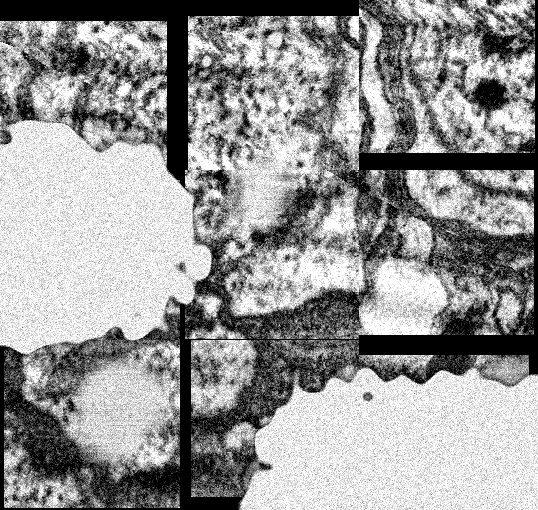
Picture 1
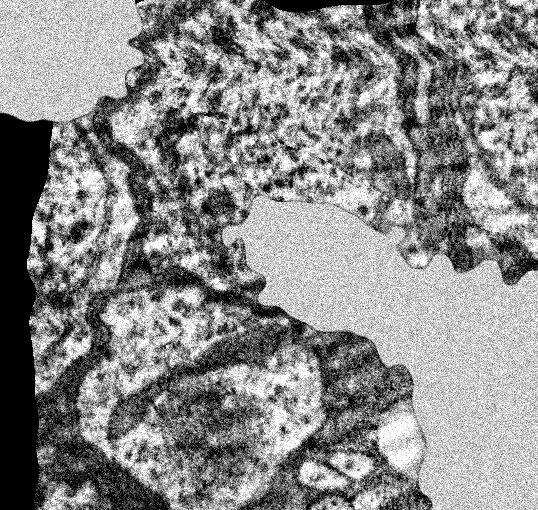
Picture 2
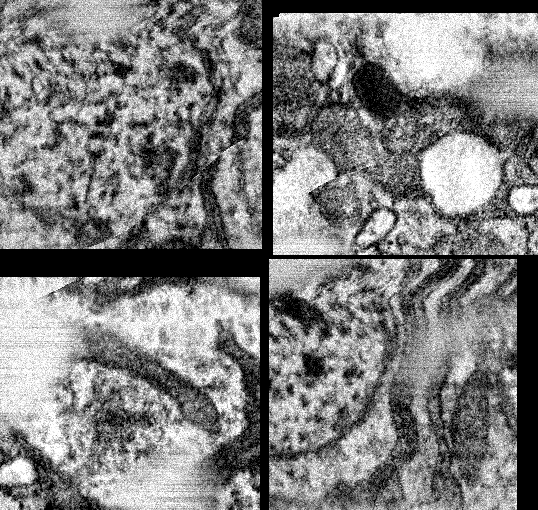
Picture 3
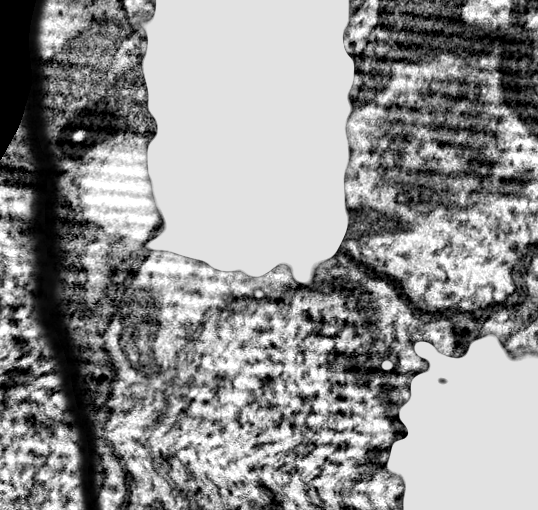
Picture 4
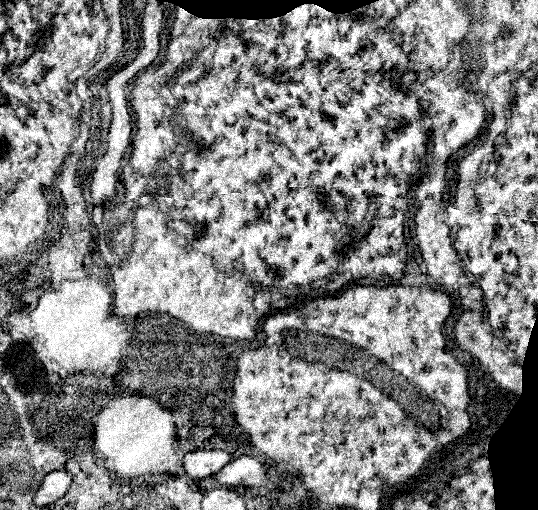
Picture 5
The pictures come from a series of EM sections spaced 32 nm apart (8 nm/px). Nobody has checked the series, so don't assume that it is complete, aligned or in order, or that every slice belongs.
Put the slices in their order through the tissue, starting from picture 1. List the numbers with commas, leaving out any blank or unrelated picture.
1, 5, 3, 2, 4

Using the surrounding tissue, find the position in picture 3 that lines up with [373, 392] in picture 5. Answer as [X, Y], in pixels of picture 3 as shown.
[149, 390]

